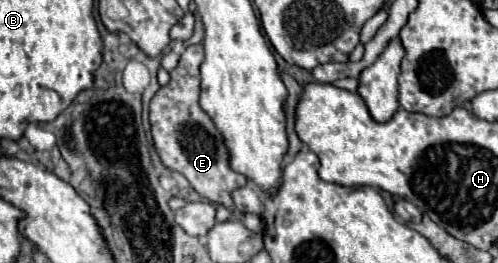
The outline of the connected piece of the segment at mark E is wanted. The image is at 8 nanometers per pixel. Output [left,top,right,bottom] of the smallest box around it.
[151,46,247,220]

